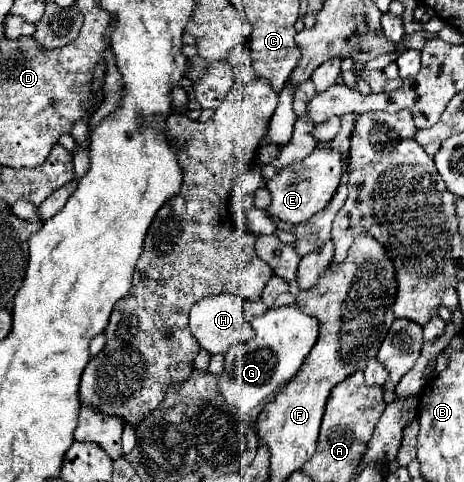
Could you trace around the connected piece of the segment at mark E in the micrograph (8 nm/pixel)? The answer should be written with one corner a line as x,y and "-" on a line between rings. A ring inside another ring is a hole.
328,147
314,149
302,163
292,163
284,169
280,169
268,183
266,189
270,189
272,203
268,205
268,215
276,217
286,223
302,223
322,211
328,201
336,195
336,189
340,185
342,177
342,155
340,151

